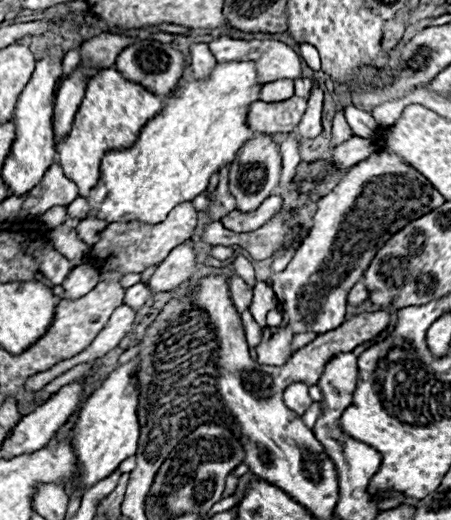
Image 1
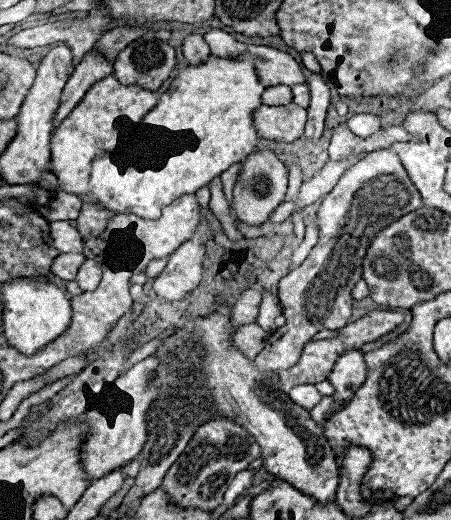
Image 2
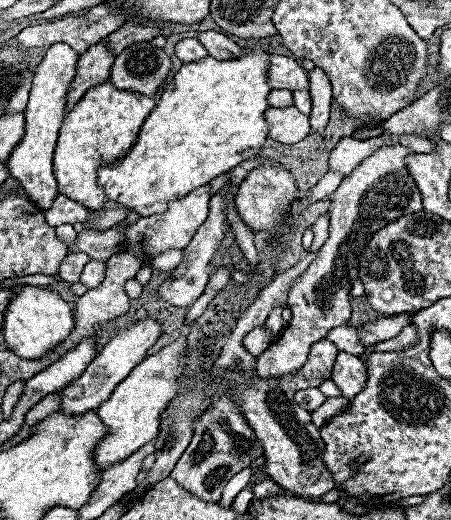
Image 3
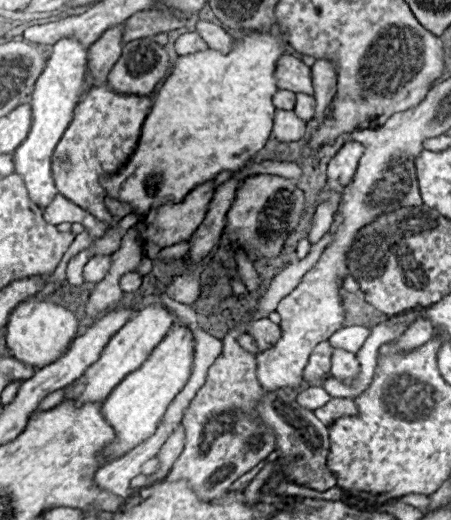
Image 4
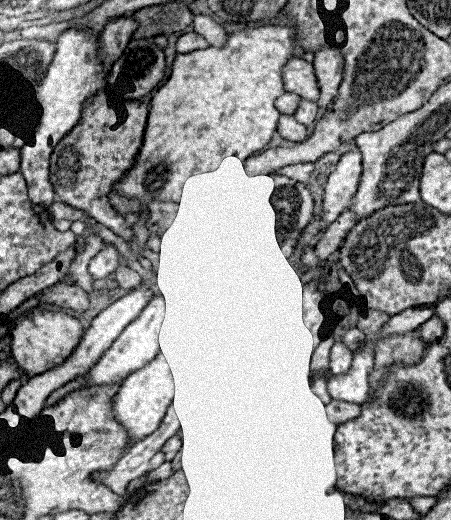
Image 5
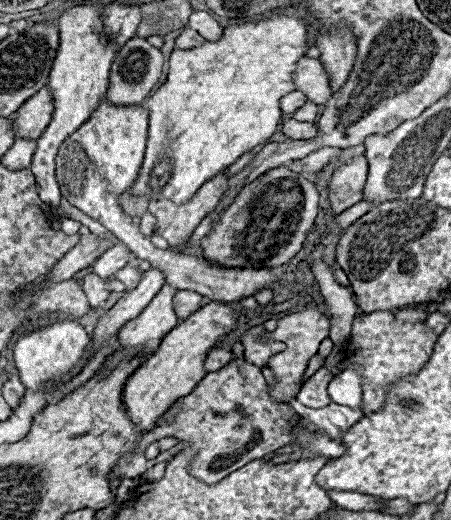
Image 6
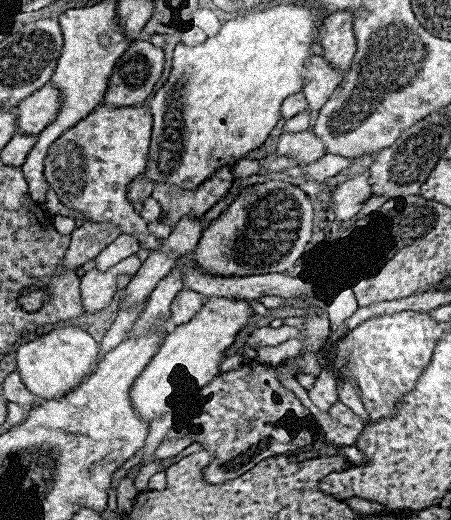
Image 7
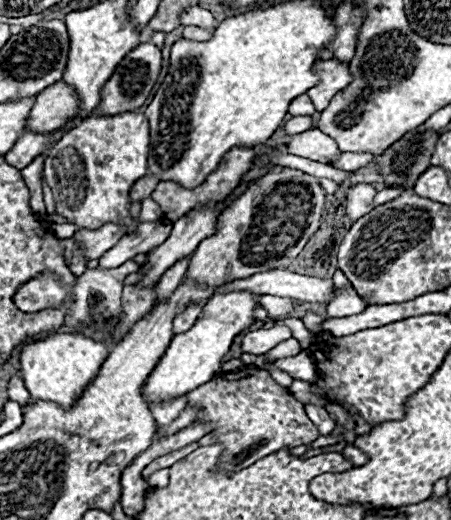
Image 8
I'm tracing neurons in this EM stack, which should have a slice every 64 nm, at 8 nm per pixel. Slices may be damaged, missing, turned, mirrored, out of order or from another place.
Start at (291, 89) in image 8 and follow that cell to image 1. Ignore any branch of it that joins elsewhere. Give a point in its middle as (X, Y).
(200, 133)

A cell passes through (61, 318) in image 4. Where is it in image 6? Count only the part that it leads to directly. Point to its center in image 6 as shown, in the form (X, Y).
(53, 353)

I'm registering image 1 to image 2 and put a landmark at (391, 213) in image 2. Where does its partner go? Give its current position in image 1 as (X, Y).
(408, 209)

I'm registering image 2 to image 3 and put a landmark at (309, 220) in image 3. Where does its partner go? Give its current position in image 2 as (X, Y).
(302, 222)

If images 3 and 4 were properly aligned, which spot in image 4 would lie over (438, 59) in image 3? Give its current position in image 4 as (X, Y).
(445, 53)

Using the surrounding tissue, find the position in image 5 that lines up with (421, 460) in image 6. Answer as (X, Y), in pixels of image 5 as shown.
(416, 462)

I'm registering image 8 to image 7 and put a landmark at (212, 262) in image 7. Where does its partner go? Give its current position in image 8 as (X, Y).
(213, 262)

